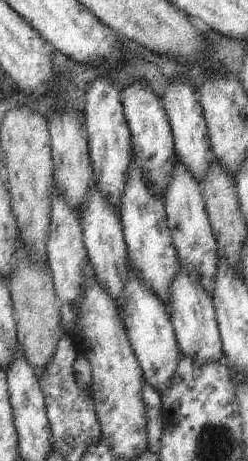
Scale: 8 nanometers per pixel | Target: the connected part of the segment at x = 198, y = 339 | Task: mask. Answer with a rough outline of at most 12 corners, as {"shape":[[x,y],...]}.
{"shape":[[180,266],[167,312],[177,349],[223,360],[211,296]]}

